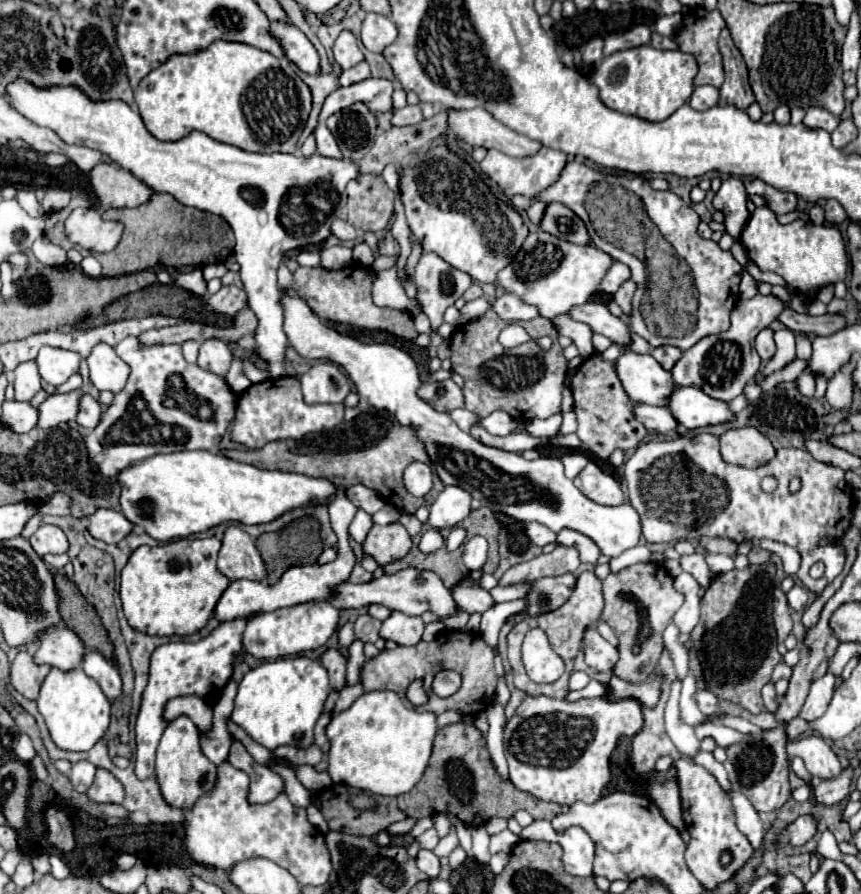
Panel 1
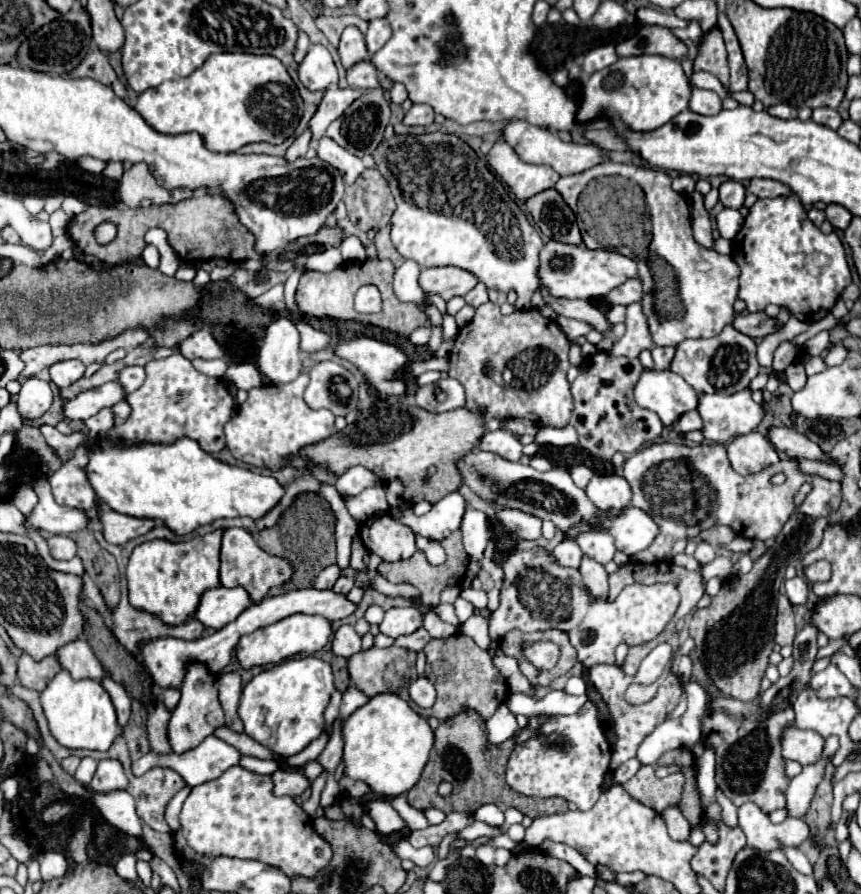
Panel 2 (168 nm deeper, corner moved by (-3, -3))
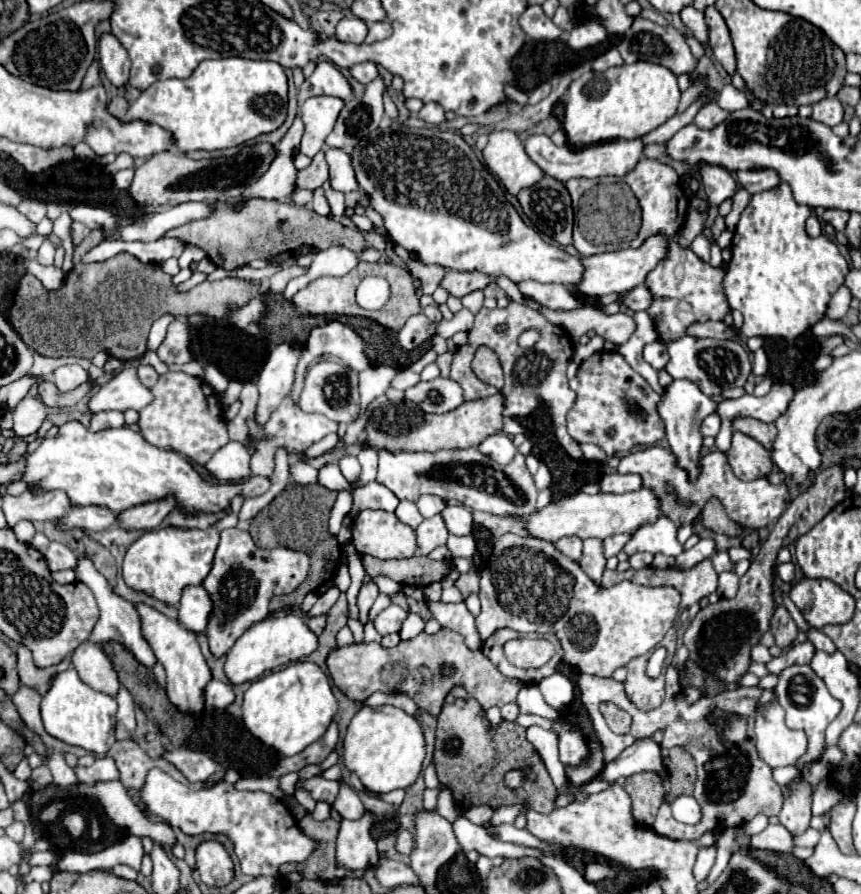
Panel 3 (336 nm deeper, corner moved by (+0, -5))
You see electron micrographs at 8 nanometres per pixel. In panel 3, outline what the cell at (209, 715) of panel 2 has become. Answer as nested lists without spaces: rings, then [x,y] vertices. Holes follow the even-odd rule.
[[[135,603],[139,621],[141,621],[141,633],[149,647],[153,649],[157,661],[165,667],[167,673],[167,695],[171,703],[179,711],[189,711],[189,713],[199,713],[203,709],[203,689],[207,681],[211,681],[211,671],[201,655],[197,635],[181,627],[175,619],[169,619],[167,615],[159,613],[157,609],[145,605],[145,603]]]

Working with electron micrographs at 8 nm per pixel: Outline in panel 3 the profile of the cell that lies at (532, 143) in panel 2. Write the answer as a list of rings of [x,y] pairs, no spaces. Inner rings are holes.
[[[531,135],[525,141],[527,155],[543,169],[543,173],[547,173],[547,175],[551,175],[551,177],[555,177],[555,179],[559,179],[563,183],[573,179],[573,177],[601,177],[601,175],[623,177],[643,157],[643,149],[645,149],[643,139],[607,141],[607,143],[597,143],[597,145],[583,147],[583,149],[575,149],[575,151],[569,145],[557,147],[547,135]]]

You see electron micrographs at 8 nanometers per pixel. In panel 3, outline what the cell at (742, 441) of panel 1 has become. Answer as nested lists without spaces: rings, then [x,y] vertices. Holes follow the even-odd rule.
[[[739,431],[733,433],[733,443],[727,453],[727,459],[729,459],[733,473],[743,481],[767,477],[773,469],[769,451],[761,443],[757,443],[755,439]]]

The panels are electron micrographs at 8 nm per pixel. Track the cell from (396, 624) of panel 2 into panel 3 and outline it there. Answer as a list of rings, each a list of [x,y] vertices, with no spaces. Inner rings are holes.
[[[389,605],[387,609],[383,609],[375,619],[373,625],[381,635],[389,635],[389,633],[399,633],[403,621],[407,617],[407,611],[397,607],[397,605]]]

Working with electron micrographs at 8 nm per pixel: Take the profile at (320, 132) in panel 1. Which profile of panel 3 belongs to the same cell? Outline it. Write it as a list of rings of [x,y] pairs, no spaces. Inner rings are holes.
[[[325,149],[325,157],[329,163],[329,181],[335,191],[349,193],[357,191],[359,183],[355,179],[355,171],[351,167],[351,157],[343,149]]]

